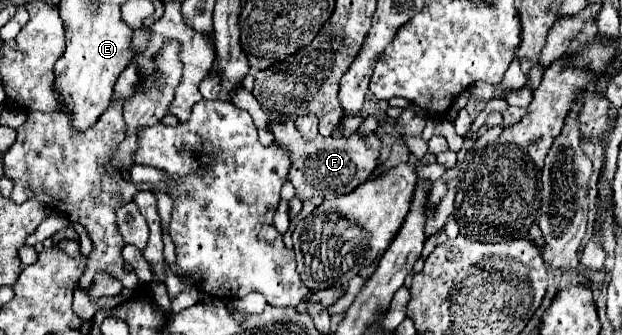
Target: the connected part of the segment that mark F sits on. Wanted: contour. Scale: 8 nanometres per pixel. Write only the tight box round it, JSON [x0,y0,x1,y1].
[268,121,382,199]

